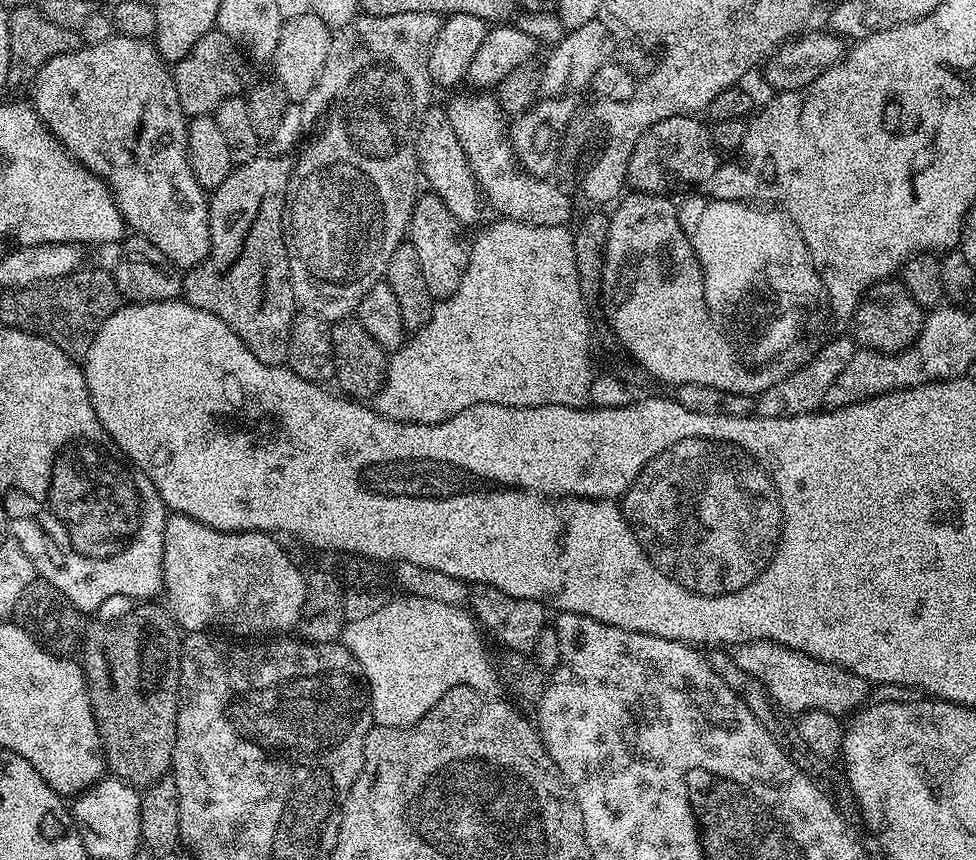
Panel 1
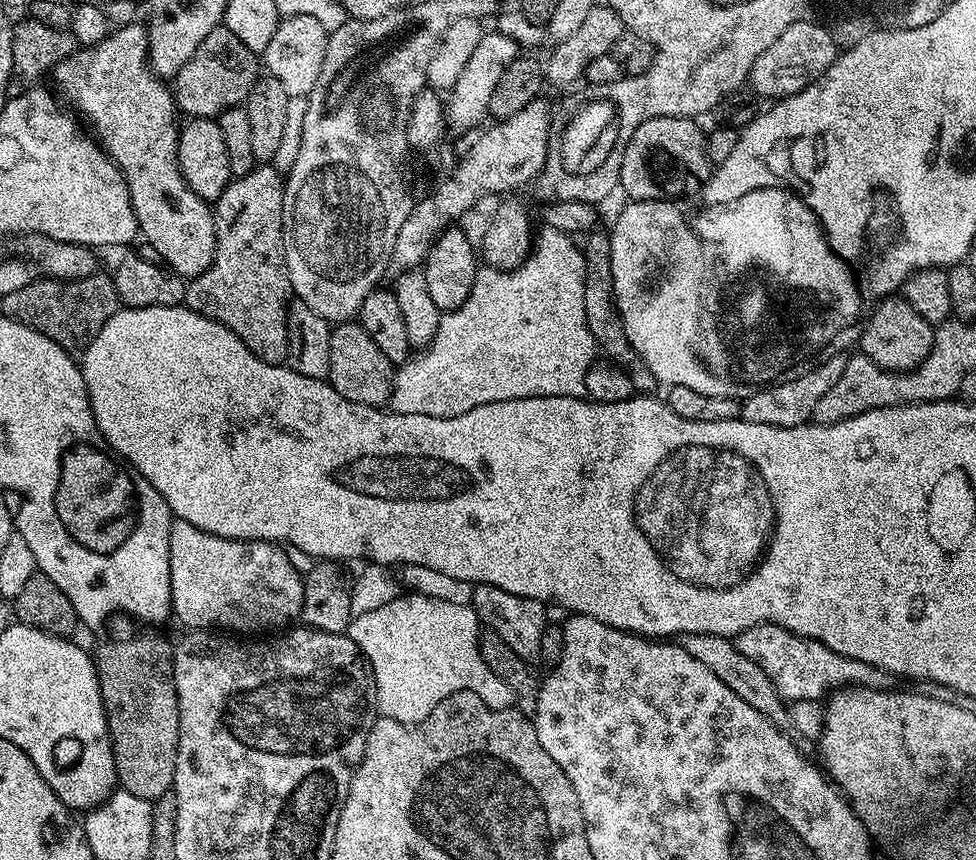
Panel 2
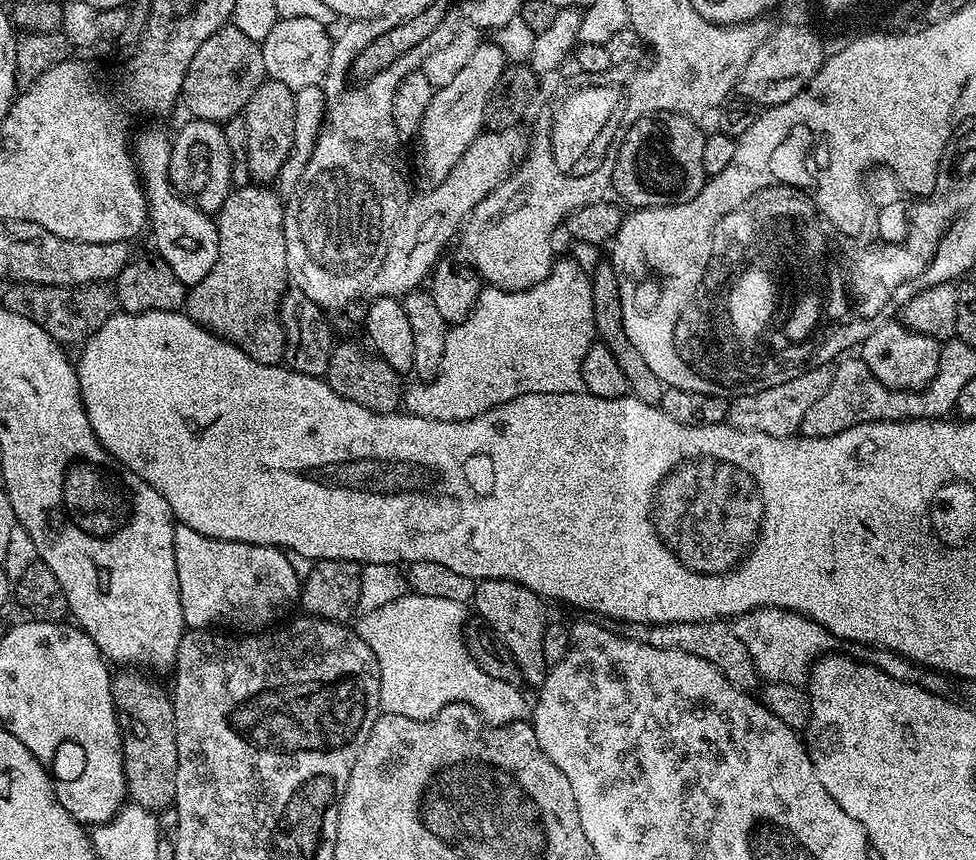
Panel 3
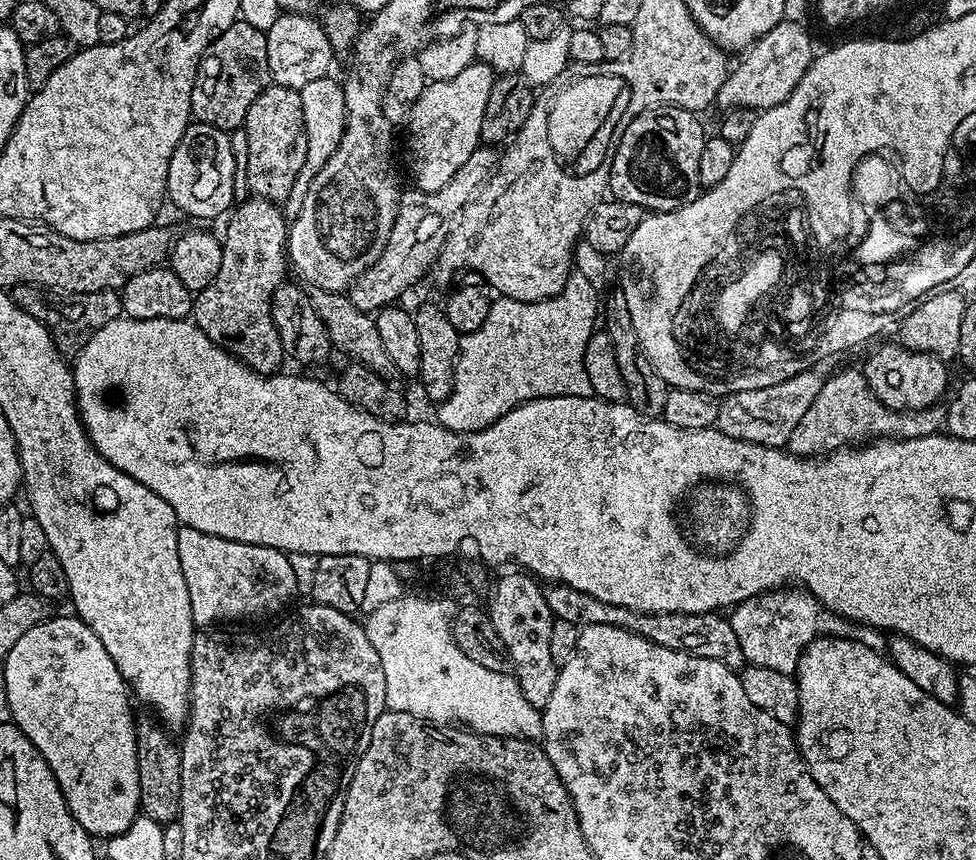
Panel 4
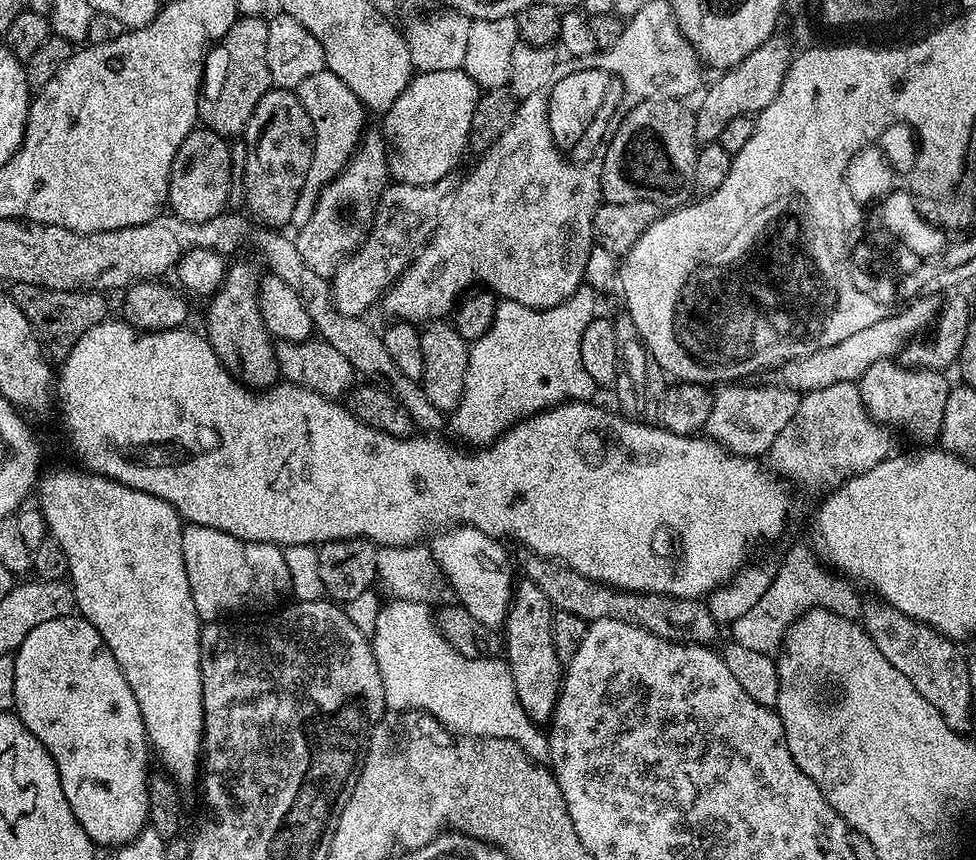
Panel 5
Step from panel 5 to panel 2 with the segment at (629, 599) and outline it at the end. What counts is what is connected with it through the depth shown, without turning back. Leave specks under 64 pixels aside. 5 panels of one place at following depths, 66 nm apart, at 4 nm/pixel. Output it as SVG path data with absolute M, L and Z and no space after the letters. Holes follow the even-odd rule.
M703 632L702 634L681 636L678 643L682 650L686 650L686 654L690 654L690 658L698 658L698 662L702 662L702 666L710 666L710 670L714 670L714 674L718 674L718 678L722 678L722 682L726 682L726 686L730 686L730 690L734 690L734 694L738 694L738 698L742 698L742 702L754 706L754 710L758 710L758 714L765 716L770 723L778 726L782 731L792 732L786 701L778 694L774 682L770 682L770 678L766 678L766 670L762 670L762 666L758 666L758 662L750 662L750 658L746 658L746 654L742 654L742 650L738 650L735 639Z

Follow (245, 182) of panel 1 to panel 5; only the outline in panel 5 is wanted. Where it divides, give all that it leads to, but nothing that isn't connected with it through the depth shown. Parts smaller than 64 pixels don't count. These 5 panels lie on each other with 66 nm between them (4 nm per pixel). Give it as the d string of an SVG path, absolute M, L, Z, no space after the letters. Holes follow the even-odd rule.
M237 259L237 264L227 265L220 289L207 301L208 313L204 316L203 335L222 366L235 380L253 390L267 390L276 387L281 379L276 344L266 330L258 306L260 281L259 272L248 260Z

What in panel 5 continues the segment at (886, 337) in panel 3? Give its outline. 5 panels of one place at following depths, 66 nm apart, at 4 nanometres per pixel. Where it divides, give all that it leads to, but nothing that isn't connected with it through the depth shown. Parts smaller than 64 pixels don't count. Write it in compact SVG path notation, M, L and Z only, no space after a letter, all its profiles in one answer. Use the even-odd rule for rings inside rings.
M895 359L874 362L870 370L860 375L858 387L866 410L877 424L901 433L909 432L916 440L935 441L940 435L942 414L950 383L943 371L934 368L905 368ZM901 428L901 429L900 429Z

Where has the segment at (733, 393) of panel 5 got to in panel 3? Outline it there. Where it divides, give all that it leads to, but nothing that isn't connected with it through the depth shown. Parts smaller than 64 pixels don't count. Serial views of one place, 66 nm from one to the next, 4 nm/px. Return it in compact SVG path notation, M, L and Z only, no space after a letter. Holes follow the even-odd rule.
M823 364L817 368L798 374L798 378L790 378L782 382L782 386L770 386L766 390L758 390L754 394L737 396L729 403L727 423L733 428L750 430L758 434L771 436L795 436L800 432L802 418L806 418L806 410L826 394L832 381L834 368L832 364Z

